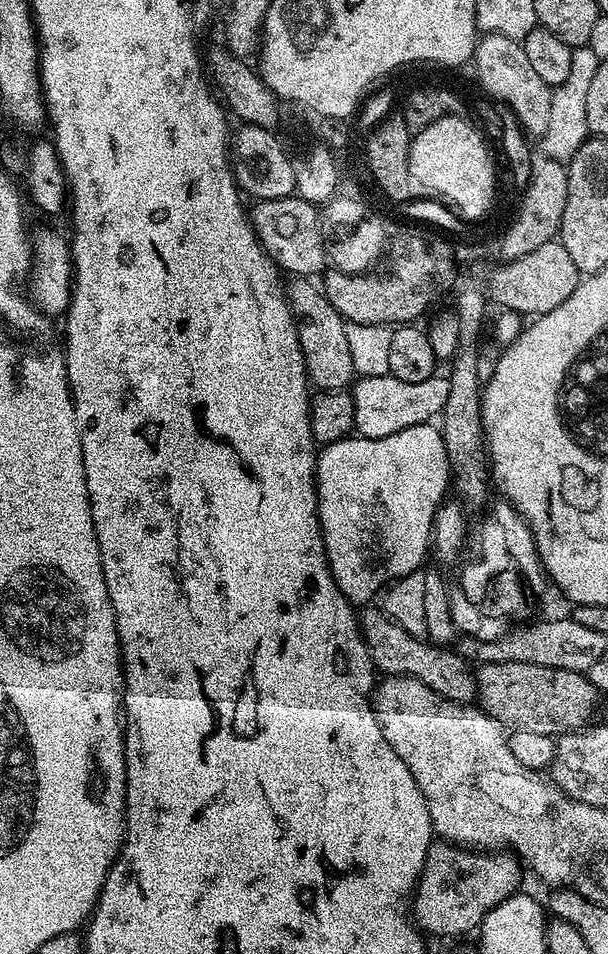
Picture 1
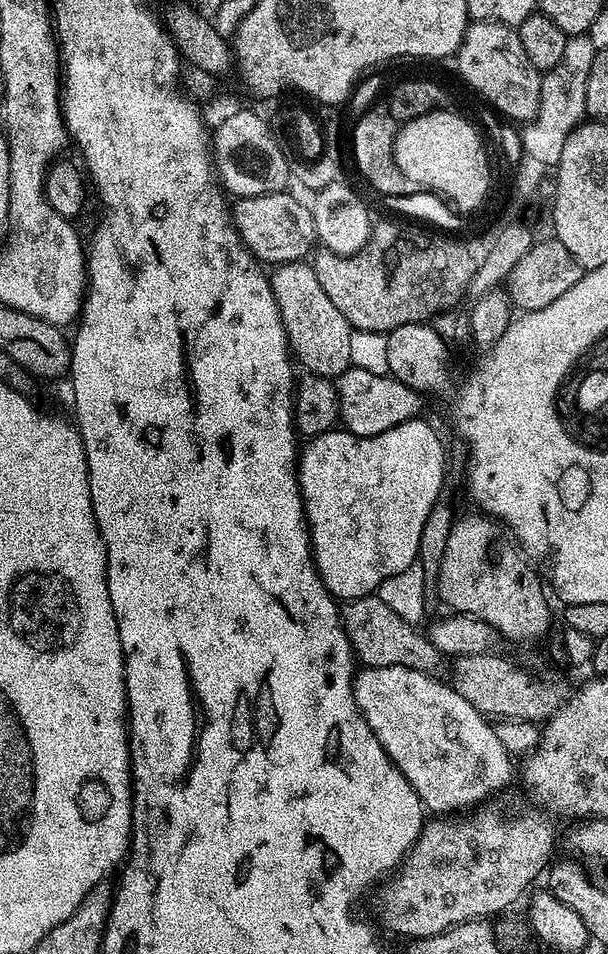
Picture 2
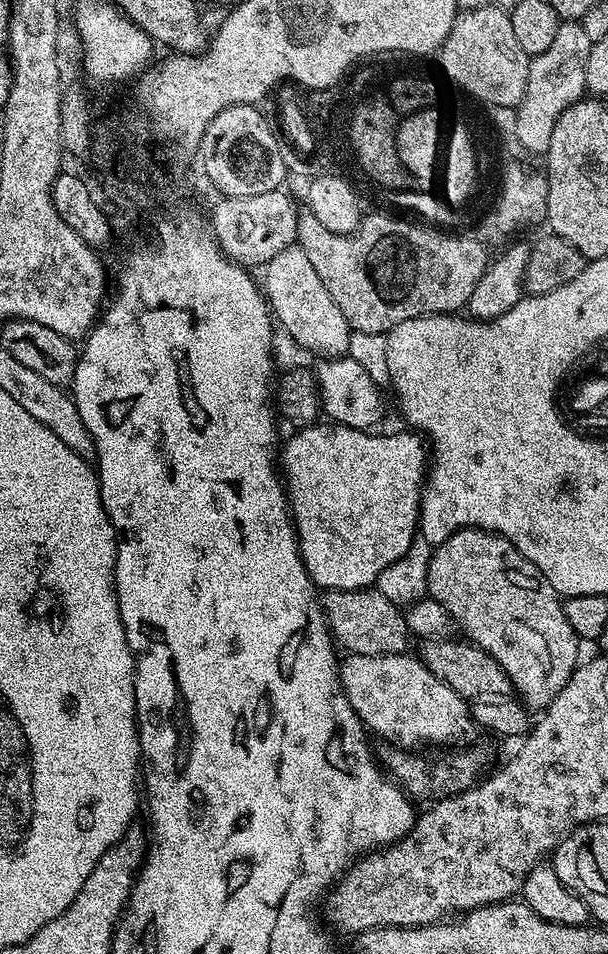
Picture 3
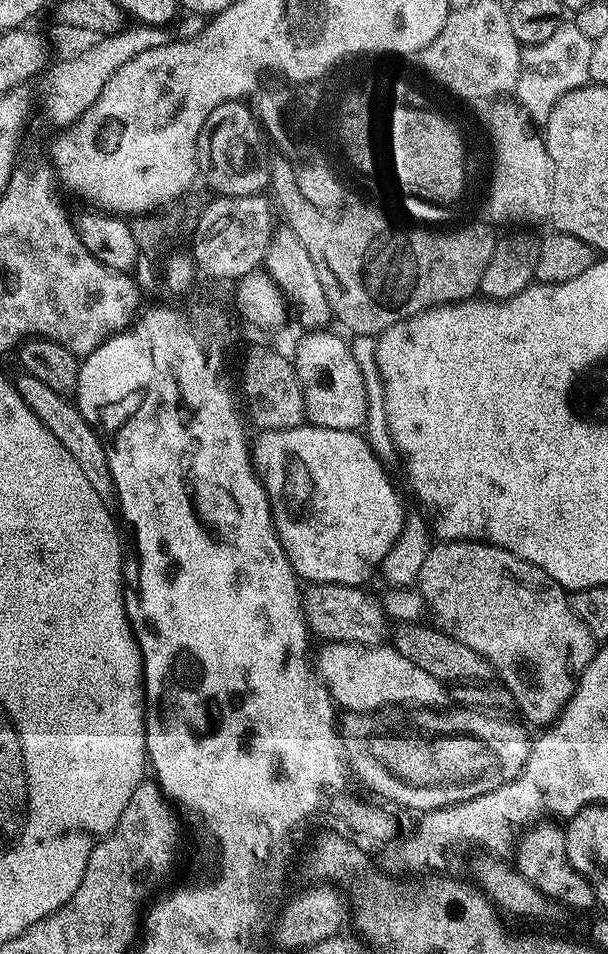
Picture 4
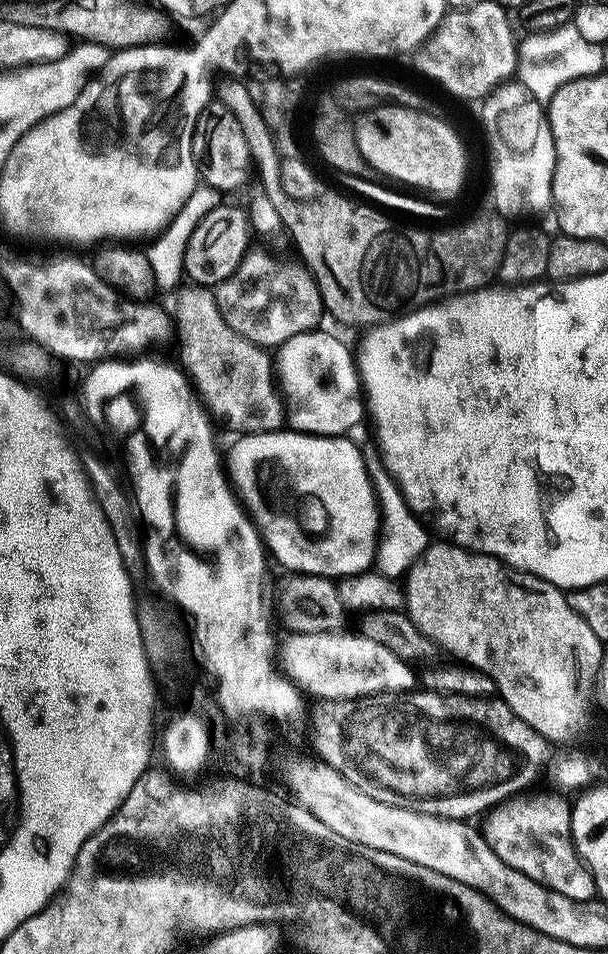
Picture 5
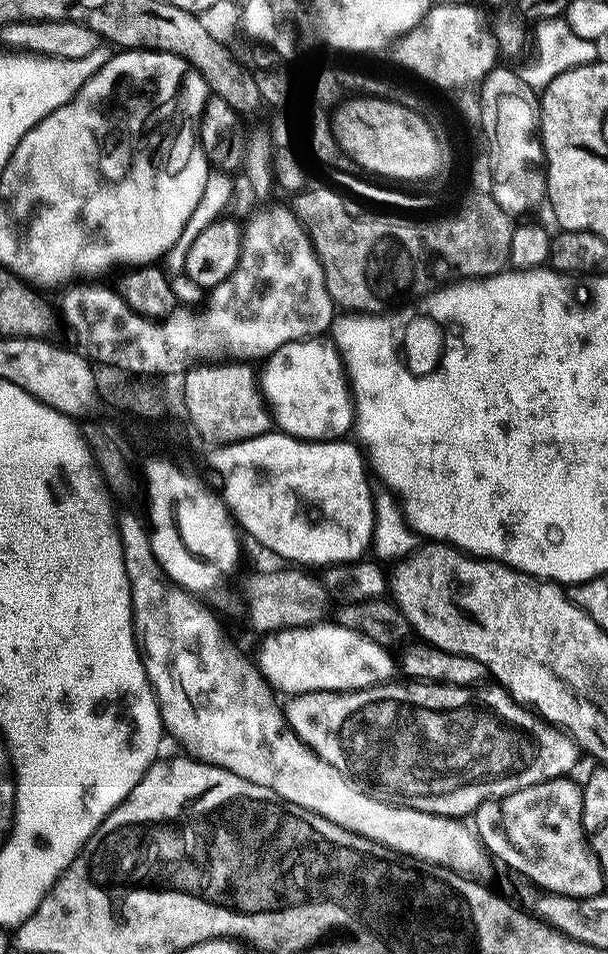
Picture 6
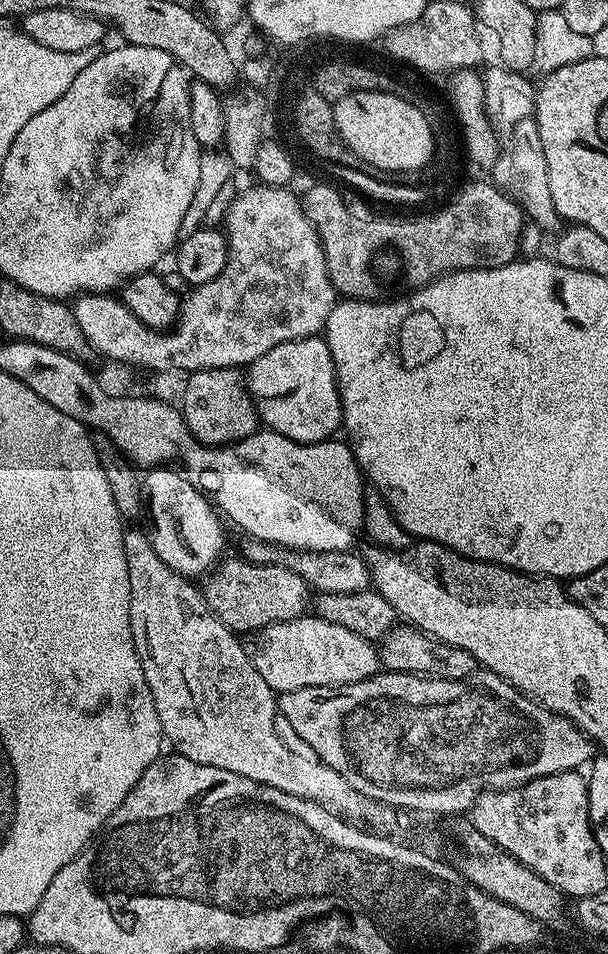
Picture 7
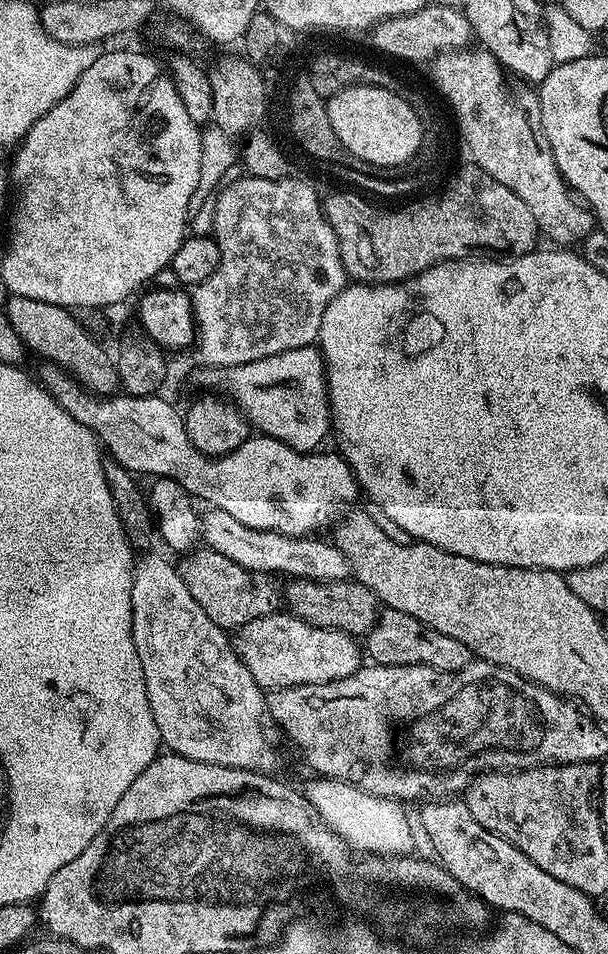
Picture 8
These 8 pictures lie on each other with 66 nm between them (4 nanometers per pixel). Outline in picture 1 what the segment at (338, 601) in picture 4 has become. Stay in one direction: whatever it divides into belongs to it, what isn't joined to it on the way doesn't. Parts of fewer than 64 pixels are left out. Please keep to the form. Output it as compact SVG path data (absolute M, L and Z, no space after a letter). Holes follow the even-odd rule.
M376 606L363 609L359 617L360 630L364 633L364 641L372 651L372 662L377 673L384 676L409 676L434 690L455 704L471 705L477 699L476 678L469 661L456 650L437 647L427 639L411 636L398 622L390 619L384 611ZM365 611L365 612L364 612ZM470 667L470 669L468 669Z

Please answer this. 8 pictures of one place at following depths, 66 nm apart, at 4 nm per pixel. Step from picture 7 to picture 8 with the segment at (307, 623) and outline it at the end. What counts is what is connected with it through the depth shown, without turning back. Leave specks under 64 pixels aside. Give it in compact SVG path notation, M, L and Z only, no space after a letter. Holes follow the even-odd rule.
M291 614L280 615L258 618L242 630L242 659L261 688L275 690L293 688L296 684L325 684L346 678L361 668L362 648L353 637L329 628L311 628L306 621Z

